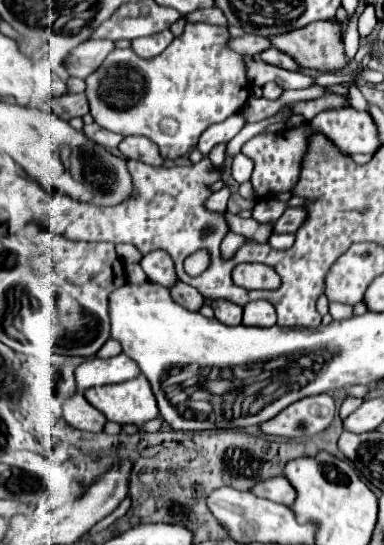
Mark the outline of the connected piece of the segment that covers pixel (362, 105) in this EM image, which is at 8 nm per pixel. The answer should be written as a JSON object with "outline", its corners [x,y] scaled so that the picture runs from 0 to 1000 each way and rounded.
{"outline":[[[919,156],[909,165],[909,176],[914,178],[911,191],[935,204],[953,202],[956,200],[956,185],[932,165],[932,160],[927,156]]]}

